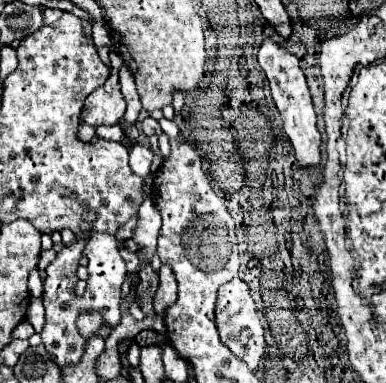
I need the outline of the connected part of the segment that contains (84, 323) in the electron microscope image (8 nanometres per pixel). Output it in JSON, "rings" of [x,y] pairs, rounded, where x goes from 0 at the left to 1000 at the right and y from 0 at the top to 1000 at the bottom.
{"rings":[[[212,820],[202,830],[202,856],[218,883],[233,883],[264,851],[264,830],[254,820]]]}

